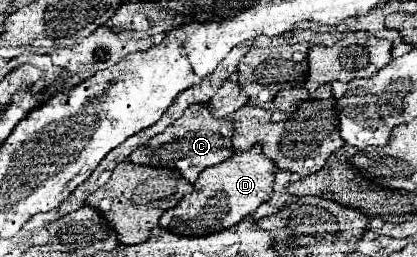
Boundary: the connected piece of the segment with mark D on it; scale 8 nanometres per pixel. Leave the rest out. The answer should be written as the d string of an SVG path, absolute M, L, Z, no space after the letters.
M259 145L249 151L235 153L219 165L207 167L207 171L203 171L195 181L193 193L185 195L177 207L165 211L159 225L181 235L209 235L219 229L233 227L271 197L275 171L277 165L261 153Z

